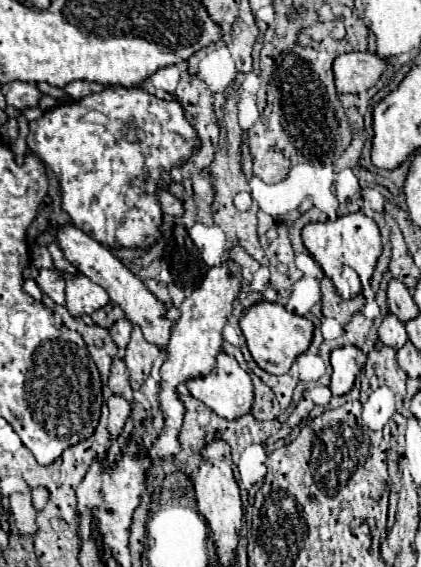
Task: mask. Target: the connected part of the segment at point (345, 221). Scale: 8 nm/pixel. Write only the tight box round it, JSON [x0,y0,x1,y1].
[303,213,381,299]

